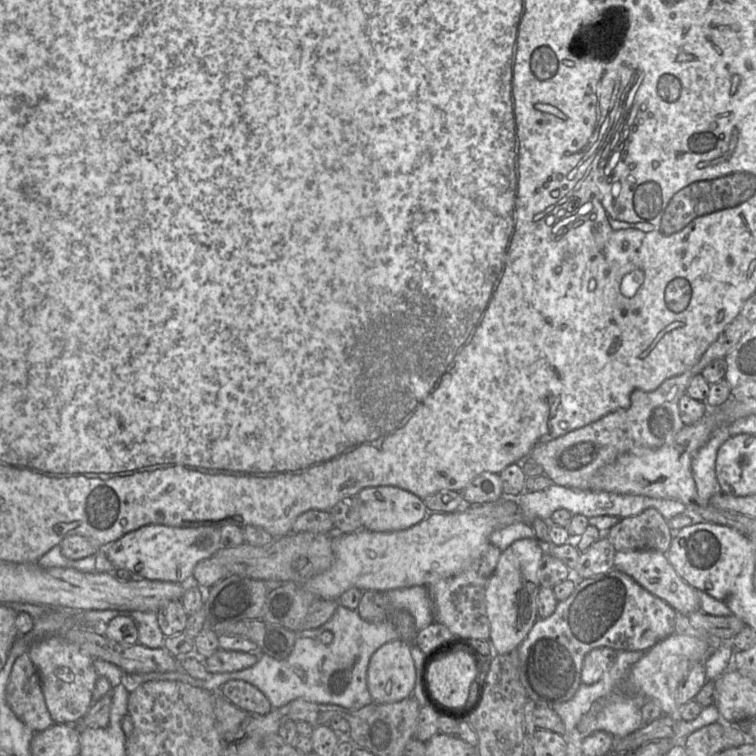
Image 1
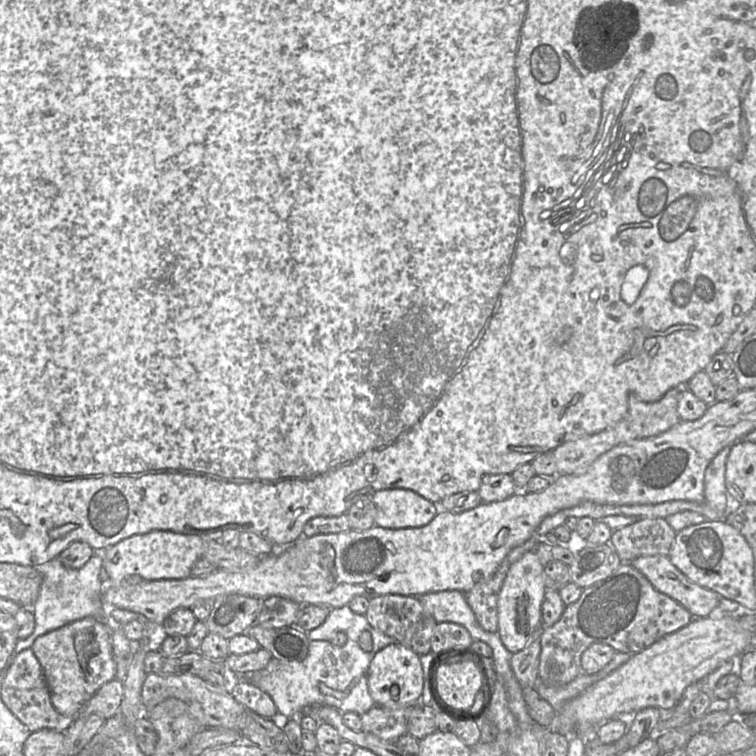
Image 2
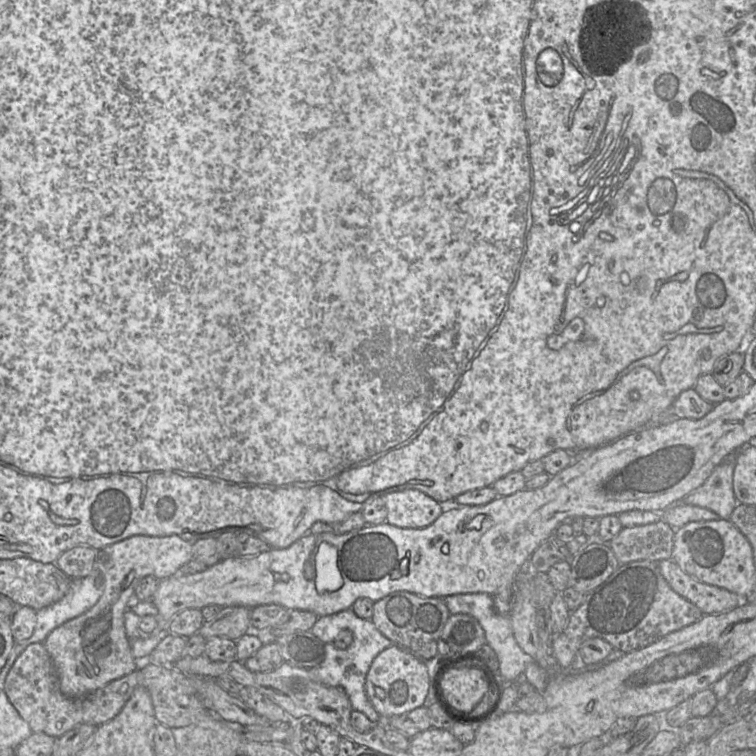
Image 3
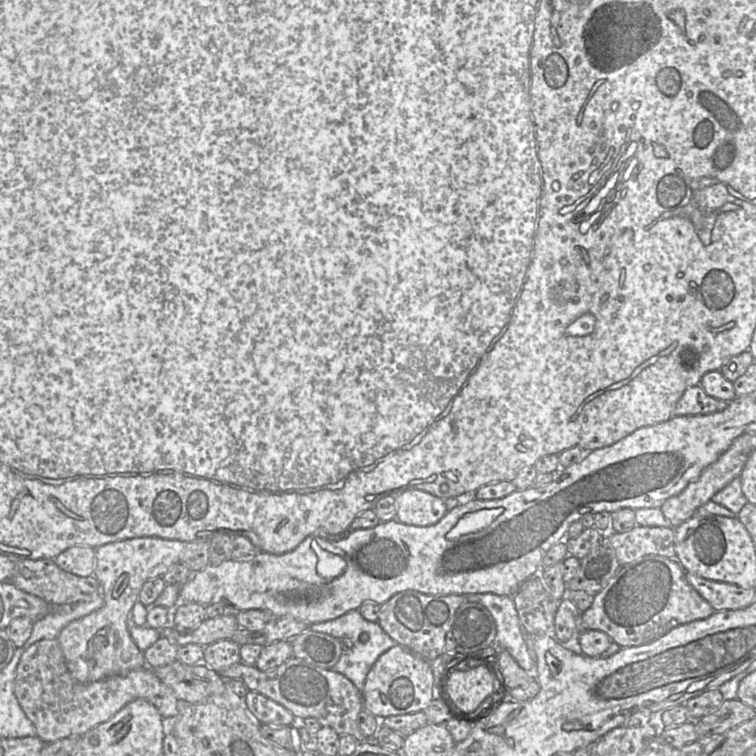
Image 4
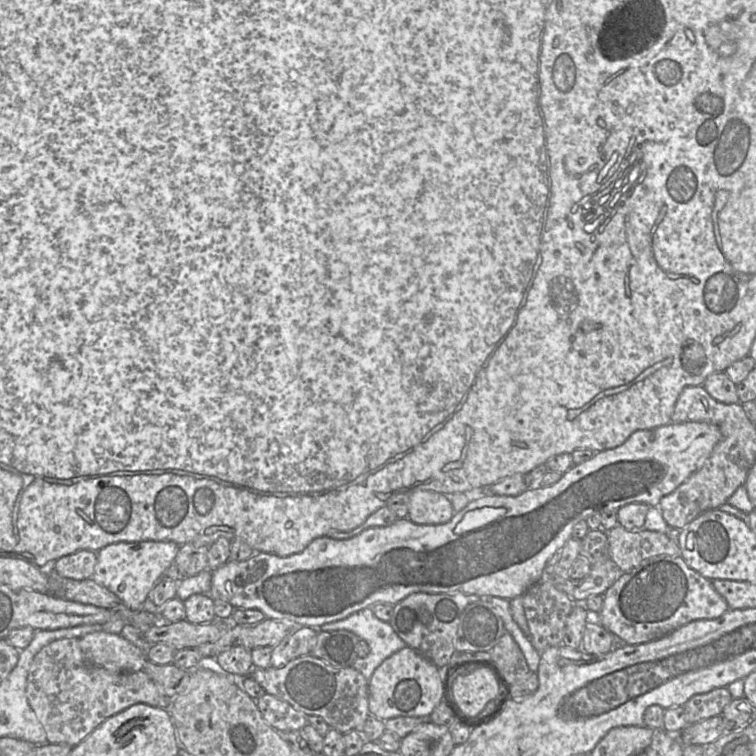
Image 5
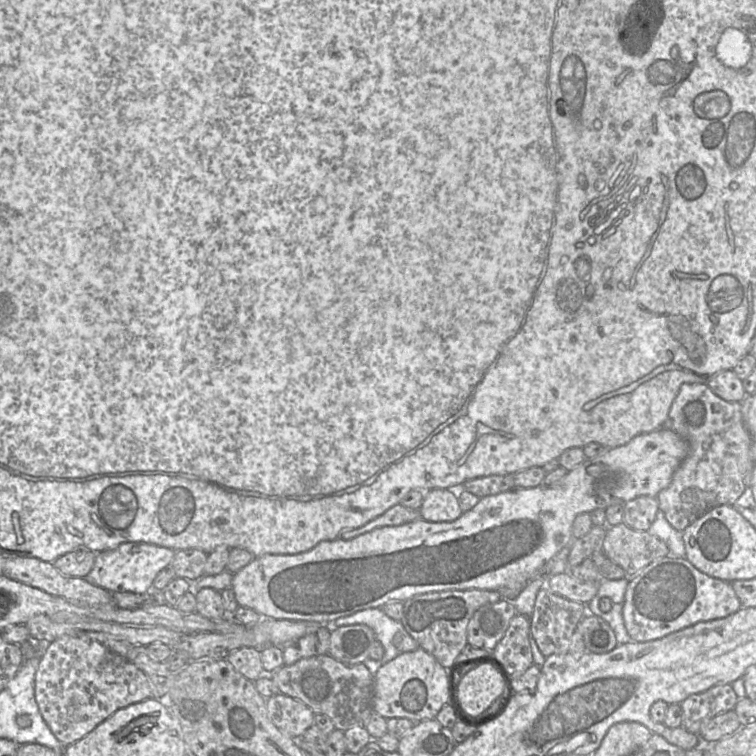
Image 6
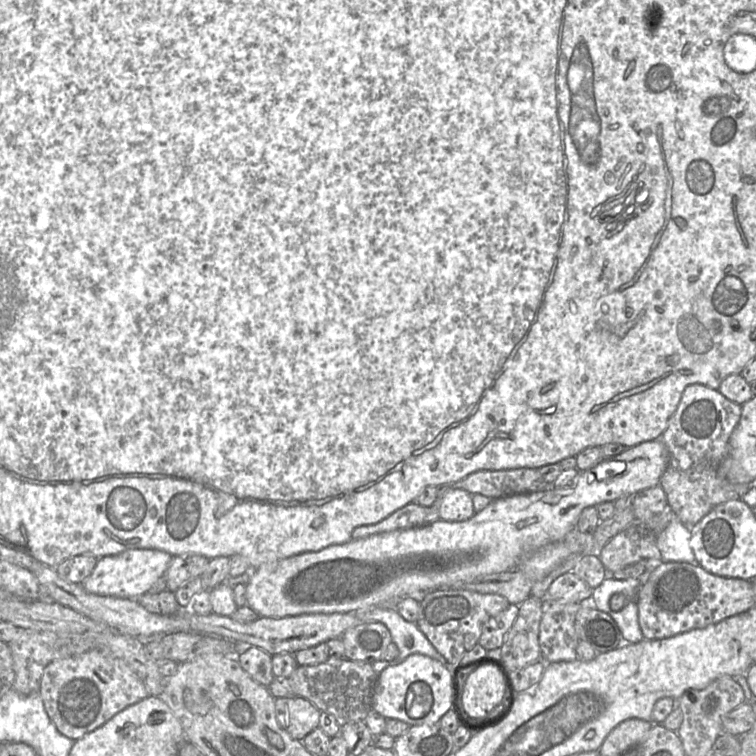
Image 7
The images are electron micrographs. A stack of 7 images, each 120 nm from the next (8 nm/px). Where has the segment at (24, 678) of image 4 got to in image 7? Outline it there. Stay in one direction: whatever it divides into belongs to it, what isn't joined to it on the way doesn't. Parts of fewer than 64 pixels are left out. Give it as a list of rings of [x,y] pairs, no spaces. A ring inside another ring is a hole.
[[[92,649],[49,663],[41,677],[40,696],[57,730],[70,739],[78,740],[149,694],[142,680],[125,661],[108,651]]]

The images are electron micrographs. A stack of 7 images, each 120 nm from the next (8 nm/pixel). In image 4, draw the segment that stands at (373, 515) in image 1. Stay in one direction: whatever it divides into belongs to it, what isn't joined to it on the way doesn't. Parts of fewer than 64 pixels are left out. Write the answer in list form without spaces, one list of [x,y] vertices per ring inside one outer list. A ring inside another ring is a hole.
[[[409,489],[398,494],[396,508],[396,520],[415,526],[436,524],[448,512],[443,499],[418,489]]]

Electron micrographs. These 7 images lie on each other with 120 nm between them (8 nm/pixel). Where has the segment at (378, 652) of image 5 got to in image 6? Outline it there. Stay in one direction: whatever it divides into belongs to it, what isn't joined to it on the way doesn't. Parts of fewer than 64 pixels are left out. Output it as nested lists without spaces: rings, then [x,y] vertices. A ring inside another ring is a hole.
[[[369,608],[358,611],[350,616],[345,616],[327,623],[329,631],[342,626],[364,624],[372,628],[376,640],[381,643],[384,654],[381,660],[366,659],[363,663],[369,669],[372,676],[375,676],[378,669],[404,652],[414,651],[419,644],[413,639],[400,621],[387,616],[381,608]]]

